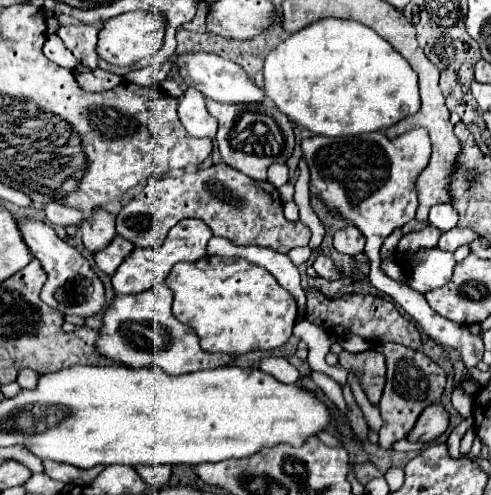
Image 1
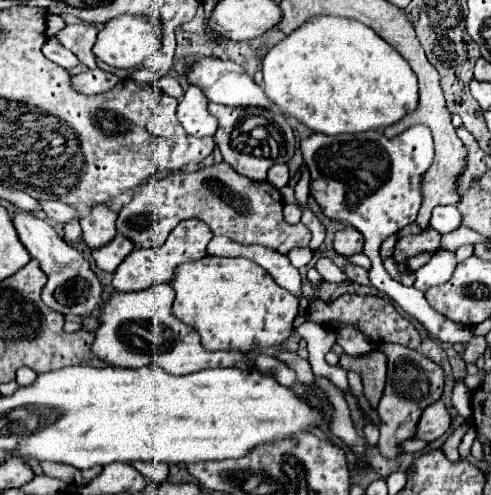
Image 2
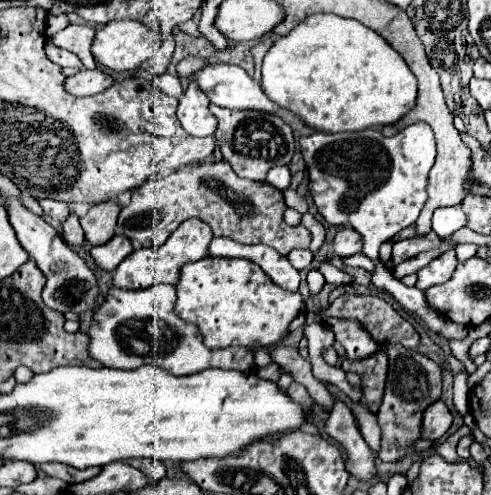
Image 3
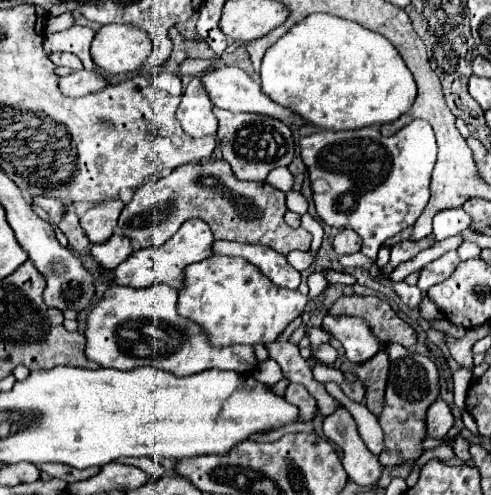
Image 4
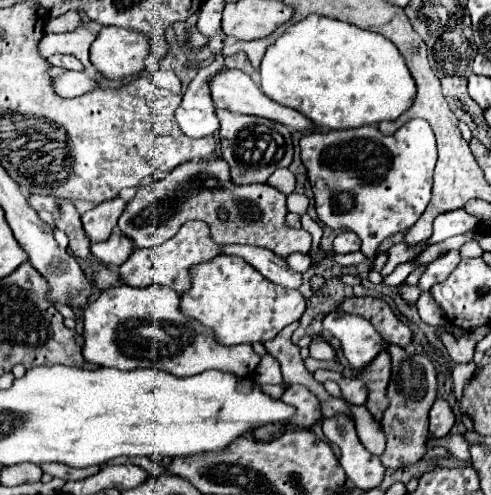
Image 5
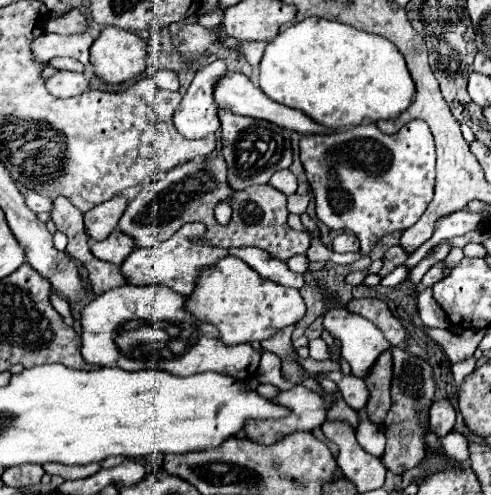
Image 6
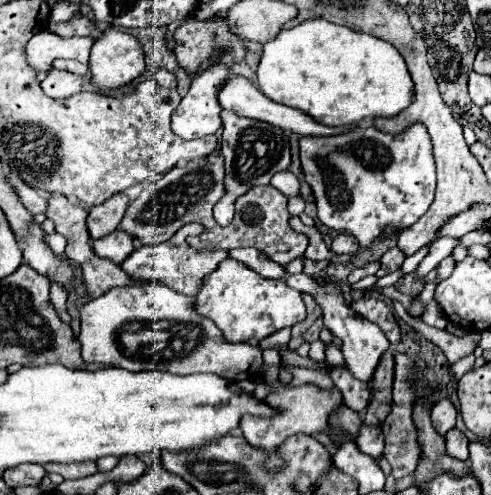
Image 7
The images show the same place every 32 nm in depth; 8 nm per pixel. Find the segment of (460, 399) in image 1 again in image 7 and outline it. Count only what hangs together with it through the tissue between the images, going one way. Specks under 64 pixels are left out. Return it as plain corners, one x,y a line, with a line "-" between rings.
466,356
466,358
462,358
462,360
458,360
454,366
452,366
452,372
454,372
454,378
456,380
460,380
466,372
470,372
472,368
474,368
474,356

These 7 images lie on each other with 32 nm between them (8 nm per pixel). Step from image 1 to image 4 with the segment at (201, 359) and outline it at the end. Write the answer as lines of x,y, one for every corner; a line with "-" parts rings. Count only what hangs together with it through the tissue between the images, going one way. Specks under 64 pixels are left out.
166,284
140,290
110,286
104,298
88,314
86,356
106,368
134,370
140,366
154,366
176,376
190,376
210,368
236,372
254,370
256,356
252,346
212,348
204,332
200,332
200,326
184,320
176,312
176,300
178,292

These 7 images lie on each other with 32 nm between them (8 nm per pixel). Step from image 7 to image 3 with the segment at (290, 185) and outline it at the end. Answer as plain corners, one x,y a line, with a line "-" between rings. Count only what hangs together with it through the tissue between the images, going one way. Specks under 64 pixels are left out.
274,166
270,172
268,172
268,178
266,178
272,186
276,186
278,190
284,190
290,186
290,172
288,172
288,166

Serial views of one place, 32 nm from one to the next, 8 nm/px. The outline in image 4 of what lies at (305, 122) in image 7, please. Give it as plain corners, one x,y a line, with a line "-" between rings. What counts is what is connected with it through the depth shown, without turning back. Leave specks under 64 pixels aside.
216,66
216,68
210,68
208,72
200,74
200,82
202,82
204,90
208,92
212,104
218,106
218,108
226,108
226,110
232,110
232,112
260,112
260,114
266,114
266,116
278,116
284,122
288,118
288,124
304,124
304,120
300,120
300,116
280,108
278,104
272,104
272,100
268,100
268,96
264,96
264,92
260,90
260,84
254,82
238,66

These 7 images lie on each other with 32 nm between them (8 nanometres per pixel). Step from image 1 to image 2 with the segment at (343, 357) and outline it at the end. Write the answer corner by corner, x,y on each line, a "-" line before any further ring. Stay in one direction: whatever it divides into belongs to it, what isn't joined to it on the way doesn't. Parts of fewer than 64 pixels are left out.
372,350
362,356
340,356
340,366
344,370
354,370
360,374
364,384
364,396
368,398
370,406
376,408
380,402
380,396
384,392
384,380
386,380
386,356
380,350

